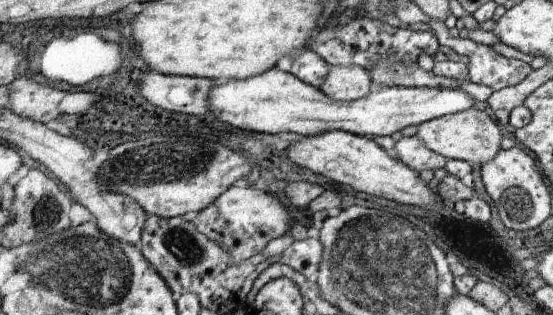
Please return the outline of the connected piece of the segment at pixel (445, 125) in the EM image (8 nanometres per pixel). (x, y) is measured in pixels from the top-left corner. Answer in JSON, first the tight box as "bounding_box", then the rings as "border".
{"bounding_box":[420,108,500,165],"border":[[[466,108],[460,112],[440,116],[420,123],[420,142],[428,147],[428,150],[444,156],[446,159],[458,159],[469,164],[484,165],[490,162],[498,154],[500,148],[500,130],[498,124],[486,112],[474,108]]]}

